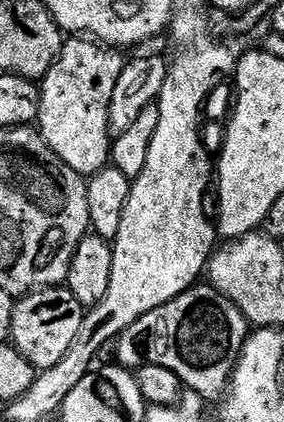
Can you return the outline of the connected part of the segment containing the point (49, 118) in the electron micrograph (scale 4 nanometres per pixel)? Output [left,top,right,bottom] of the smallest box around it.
[37,37,125,177]

